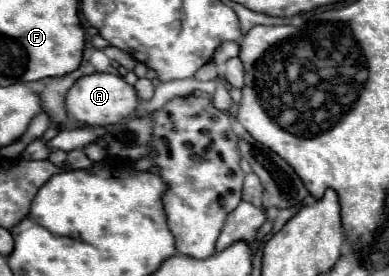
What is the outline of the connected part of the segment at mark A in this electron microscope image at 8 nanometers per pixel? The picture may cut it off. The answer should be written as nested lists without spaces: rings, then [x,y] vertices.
[[[93,73],[81,77],[67,93],[65,99],[65,111],[71,119],[75,119],[79,125],[87,127],[109,127],[117,125],[123,119],[131,117],[133,111],[137,109],[139,99],[135,95],[135,89],[125,83],[123,77],[111,75],[111,73]]]

